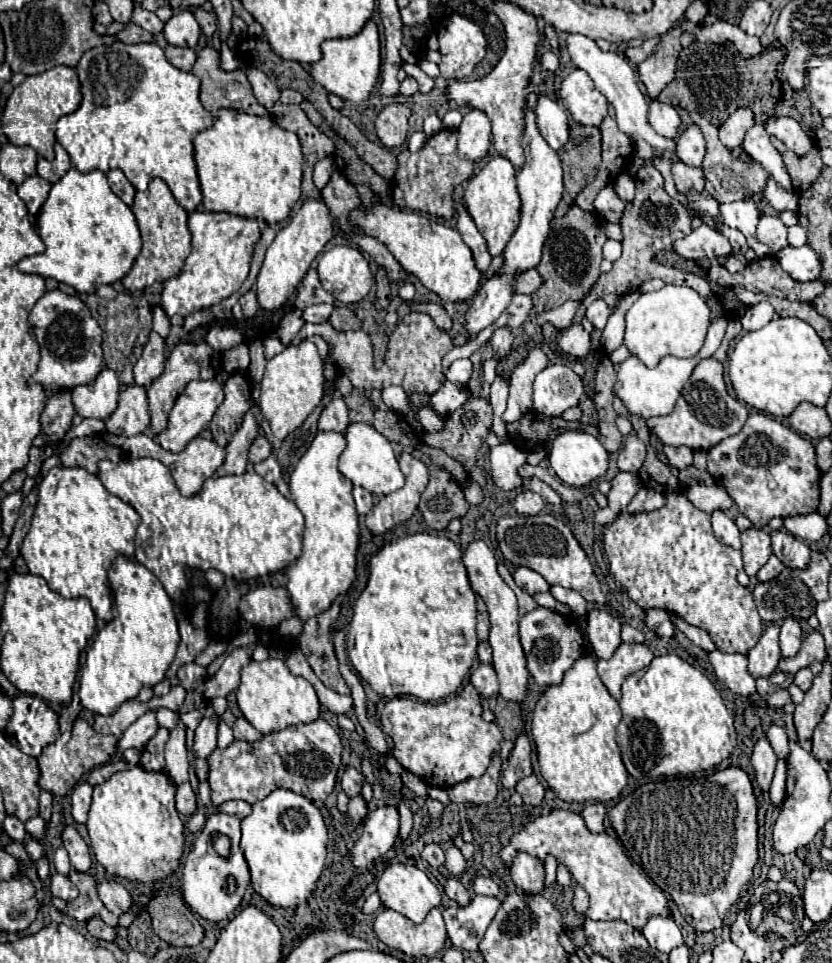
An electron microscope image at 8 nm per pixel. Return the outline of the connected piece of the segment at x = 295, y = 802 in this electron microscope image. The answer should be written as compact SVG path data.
M276 789L266 799L252 805L252 813L242 819L240 849L246 855L252 887L276 907L296 907L306 901L326 861L328 831L318 807L288 789Z

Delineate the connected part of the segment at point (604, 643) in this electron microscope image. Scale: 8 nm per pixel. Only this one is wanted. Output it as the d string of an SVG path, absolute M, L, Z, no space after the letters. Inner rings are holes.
M592 609L588 611L586 635L590 639L592 651L598 659L610 659L620 645L620 621L608 611Z

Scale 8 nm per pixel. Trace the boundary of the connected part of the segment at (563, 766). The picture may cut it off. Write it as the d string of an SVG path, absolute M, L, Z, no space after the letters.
M588 651L584 653L566 673L562 683L550 685L538 699L534 713L532 713L532 737L538 751L538 765L540 773L550 785L550 789L562 801L610 801L620 795L620 791L628 783L628 771L622 763L620 749L616 743L616 725L620 723L622 711L618 701L608 693L604 687L598 671L596 671L596 657Z

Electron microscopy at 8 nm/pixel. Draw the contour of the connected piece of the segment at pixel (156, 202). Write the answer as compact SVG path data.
M152 179L146 191L136 193L132 211L142 233L142 251L136 257L128 275L122 279L122 285L128 291L138 291L156 281L164 283L166 279L182 271L182 265L190 255L190 231L186 225L188 211L174 199L174 195L170 193L168 185L162 179Z

